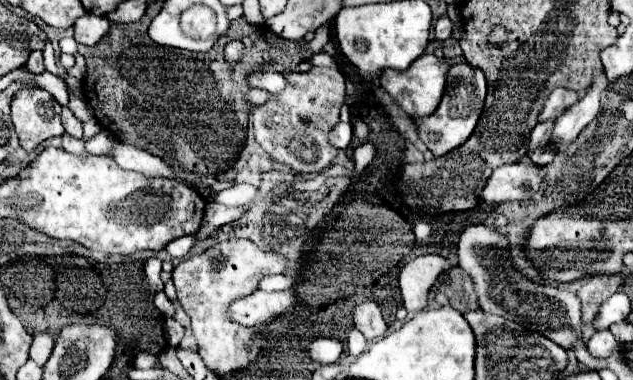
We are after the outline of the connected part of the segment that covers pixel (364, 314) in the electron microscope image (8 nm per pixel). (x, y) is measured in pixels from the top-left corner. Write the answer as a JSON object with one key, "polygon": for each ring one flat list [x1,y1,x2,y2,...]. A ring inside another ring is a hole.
{"polygon":[[365,301,353,311,353,325,365,335,365,339,381,339,387,331,387,323,381,317,379,305,375,301]]}

